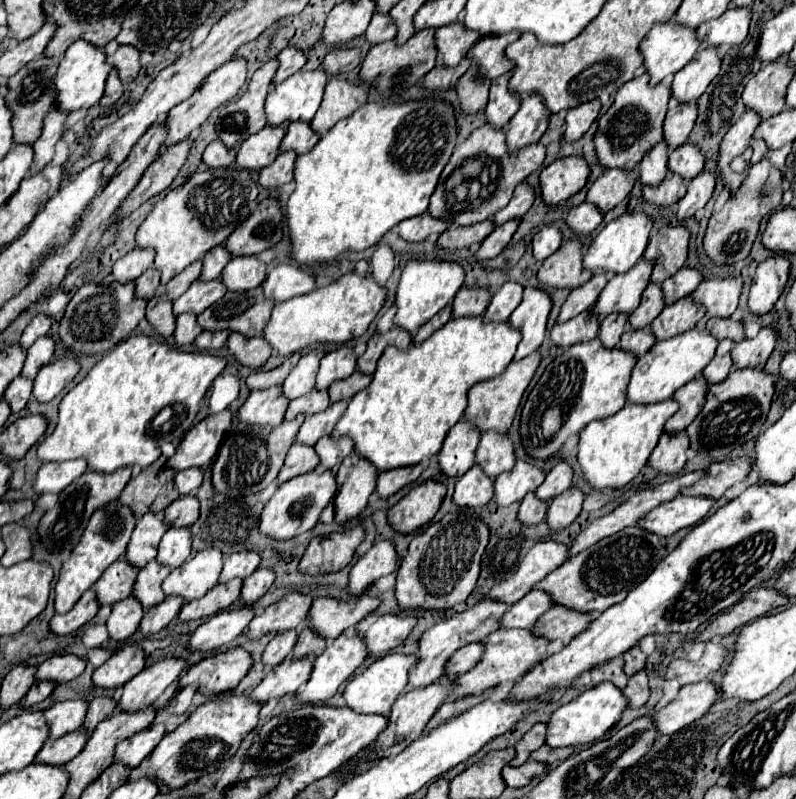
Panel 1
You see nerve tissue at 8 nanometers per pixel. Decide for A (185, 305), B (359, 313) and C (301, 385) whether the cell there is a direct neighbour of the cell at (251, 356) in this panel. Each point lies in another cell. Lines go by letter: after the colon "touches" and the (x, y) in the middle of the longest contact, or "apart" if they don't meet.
A: apart
B: touches (268, 343)
C: apart

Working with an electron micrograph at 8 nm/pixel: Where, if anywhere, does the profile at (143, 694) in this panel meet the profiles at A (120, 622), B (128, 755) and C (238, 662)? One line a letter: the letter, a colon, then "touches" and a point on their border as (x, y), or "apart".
A: apart
B: apart
C: touches (182, 672)

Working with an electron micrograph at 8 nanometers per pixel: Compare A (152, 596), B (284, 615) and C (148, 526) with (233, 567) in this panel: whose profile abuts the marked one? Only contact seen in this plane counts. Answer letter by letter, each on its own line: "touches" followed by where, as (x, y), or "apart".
A: apart
B: apart
C: apart

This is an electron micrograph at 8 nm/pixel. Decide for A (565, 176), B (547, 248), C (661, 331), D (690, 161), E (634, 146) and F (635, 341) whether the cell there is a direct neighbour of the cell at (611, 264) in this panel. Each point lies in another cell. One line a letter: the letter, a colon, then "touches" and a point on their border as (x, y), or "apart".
A: apart
B: apart
C: apart
D: apart
E: apart
F: apart

